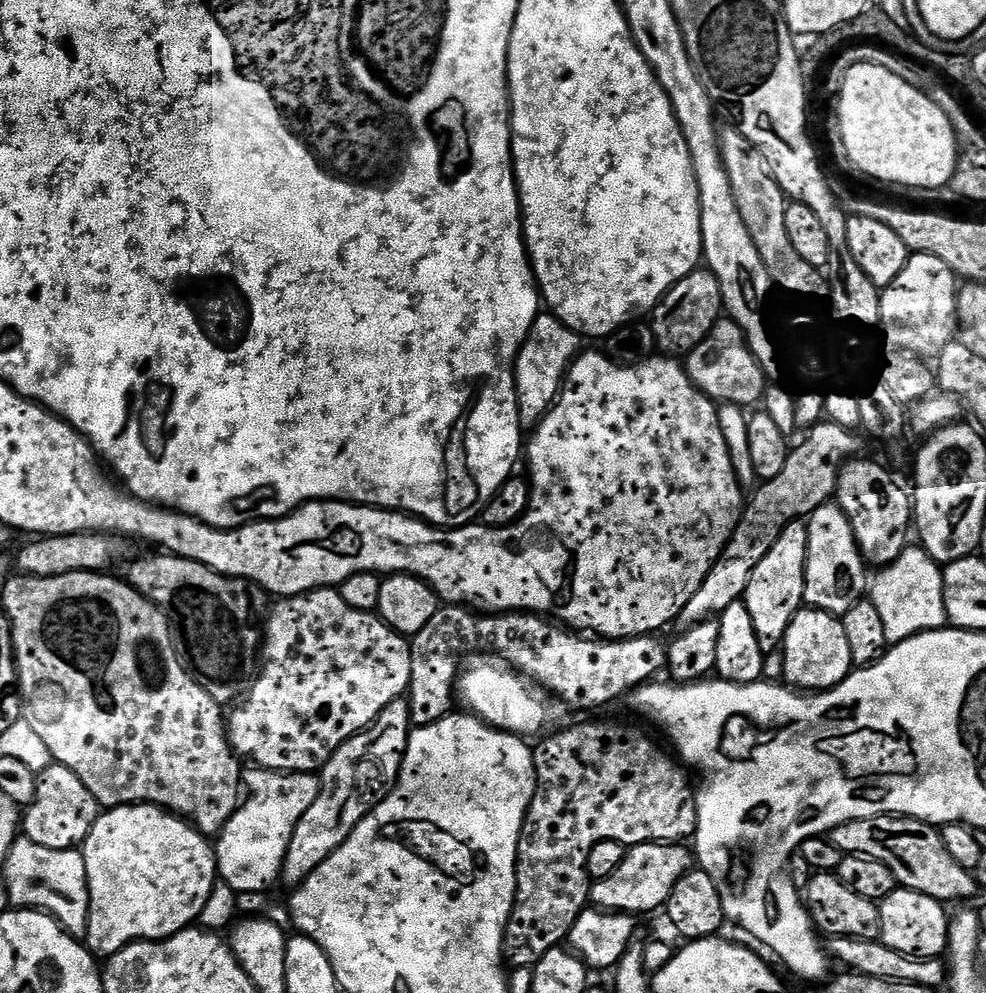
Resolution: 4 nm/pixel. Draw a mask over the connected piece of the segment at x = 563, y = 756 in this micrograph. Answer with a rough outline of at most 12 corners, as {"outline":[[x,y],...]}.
{"outline":[[628,724],[535,745],[504,951],[590,904],[598,842],[696,835],[689,773]]}

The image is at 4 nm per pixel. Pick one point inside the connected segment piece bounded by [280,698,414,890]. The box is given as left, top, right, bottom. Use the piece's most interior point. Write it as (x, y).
(362, 772)

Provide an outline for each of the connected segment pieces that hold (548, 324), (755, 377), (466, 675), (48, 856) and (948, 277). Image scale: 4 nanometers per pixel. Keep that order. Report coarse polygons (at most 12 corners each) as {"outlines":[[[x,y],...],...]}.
{"outlines":[[[541,311],[516,356],[521,429],[535,428],[582,351]],[[721,318],[687,353],[720,404],[759,405],[769,377],[744,331]],[[495,654],[463,669],[465,709],[532,738],[552,716],[540,685]],[[17,838],[2,861],[9,901],[87,937],[83,851]],[[911,253],[881,291],[893,349],[937,359],[954,338],[958,278]]]}

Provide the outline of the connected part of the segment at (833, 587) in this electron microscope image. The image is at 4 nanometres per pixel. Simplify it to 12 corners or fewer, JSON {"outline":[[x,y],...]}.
{"outline":[[839,504],[806,520],[807,607],[843,618],[870,572]]}

